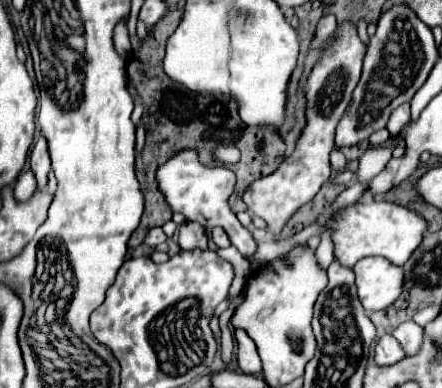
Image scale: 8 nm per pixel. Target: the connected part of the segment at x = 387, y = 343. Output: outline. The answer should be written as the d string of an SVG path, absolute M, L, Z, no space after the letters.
M391 334L379 338L375 346L375 362L379 366L391 366L403 358L405 356L403 356L403 348L399 348L399 340L395 340Z

